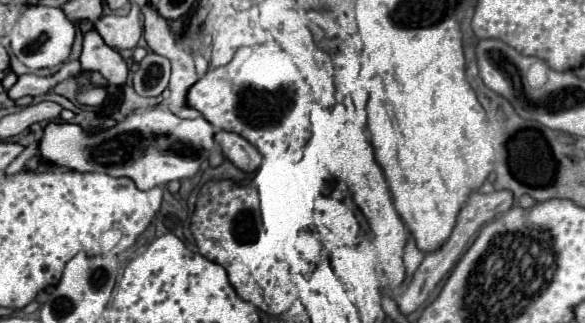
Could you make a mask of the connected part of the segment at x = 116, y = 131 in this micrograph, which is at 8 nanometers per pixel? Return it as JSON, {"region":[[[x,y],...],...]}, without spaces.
{"region":[[[155,107],[131,113],[115,127],[89,133],[79,125],[49,123],[39,143],[43,161],[75,171],[97,171],[111,177],[129,177],[143,191],[155,185],[167,185],[175,179],[193,177],[215,145],[215,129],[203,119],[179,119],[169,109]]]}

